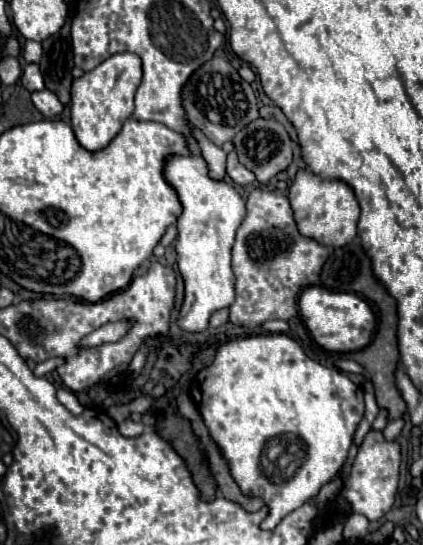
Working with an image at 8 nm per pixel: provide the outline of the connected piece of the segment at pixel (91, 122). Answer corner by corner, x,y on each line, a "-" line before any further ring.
131,52
113,54
97,68
73,81
70,123
79,144
91,152
105,148
121,130
123,122
133,114
133,96
141,82
141,58

